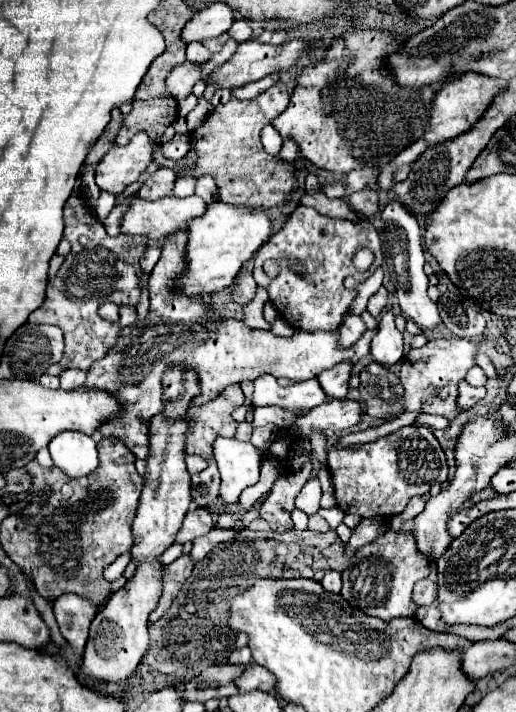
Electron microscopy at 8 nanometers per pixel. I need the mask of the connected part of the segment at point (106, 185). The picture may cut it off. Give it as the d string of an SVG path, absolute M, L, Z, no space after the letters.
M138 132L126 146L114 144L96 166L96 186L114 196L122 194L152 162L152 150L146 132Z

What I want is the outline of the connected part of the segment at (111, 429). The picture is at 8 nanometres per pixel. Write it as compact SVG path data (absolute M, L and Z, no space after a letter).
M176 232L176 236L168 236L168 240L164 240L160 260L154 266L152 276L150 276L150 286L148 286L150 288L150 312L148 312L148 316L142 320L142 324L134 324L134 326L122 330L120 340L126 340L126 354L124 354L124 350L114 346L106 358L96 360L92 364L92 368L88 370L86 384L84 384L84 388L106 390L106 392L114 394L124 404L122 414L110 422L106 422L100 428L100 432L104 438L112 438L114 442L126 444L130 448L130 452L140 460L144 460L148 456L148 424L156 414L160 414L164 410L164 400L162 400L164 388L162 388L160 378L168 366L188 366L188 368L194 368L198 372L202 396L198 396L194 400L194 404L204 404L208 400L214 400L226 386L240 384L244 380L256 380L260 374L272 374L276 378L290 378L294 382L300 382L300 380L316 378L322 370L332 368L334 364L338 364L342 360L358 362L362 356L366 356L370 352L370 342L372 342L372 336L376 332L376 330L366 330L362 334L362 338L352 348L342 350L338 346L338 330L334 330L334 332L296 330L296 334L292 338L280 338L280 336L274 336L272 332L266 332L266 330L252 330L244 322L222 318L214 310L214 306L206 304L200 296L186 298L170 286L170 282L184 272L186 240L188 240L188 236L184 232Z

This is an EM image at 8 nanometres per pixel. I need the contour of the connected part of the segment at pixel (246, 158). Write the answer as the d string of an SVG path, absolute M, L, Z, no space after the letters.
M280 80L254 100L230 98L228 104L218 106L208 120L192 132L192 146L198 150L196 174L216 176L218 200L226 204L248 204L248 208L272 208L284 204L298 186L296 168L284 164L280 158L264 152L260 144L262 128L282 114L290 102L286 84Z

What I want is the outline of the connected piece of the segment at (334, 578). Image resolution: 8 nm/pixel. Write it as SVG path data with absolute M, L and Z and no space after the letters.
M328 570L326 574L324 574L324 578L322 578L322 582L320 582L328 592L340 592L340 588L342 588L342 580L340 580L340 572L336 572L336 570Z

